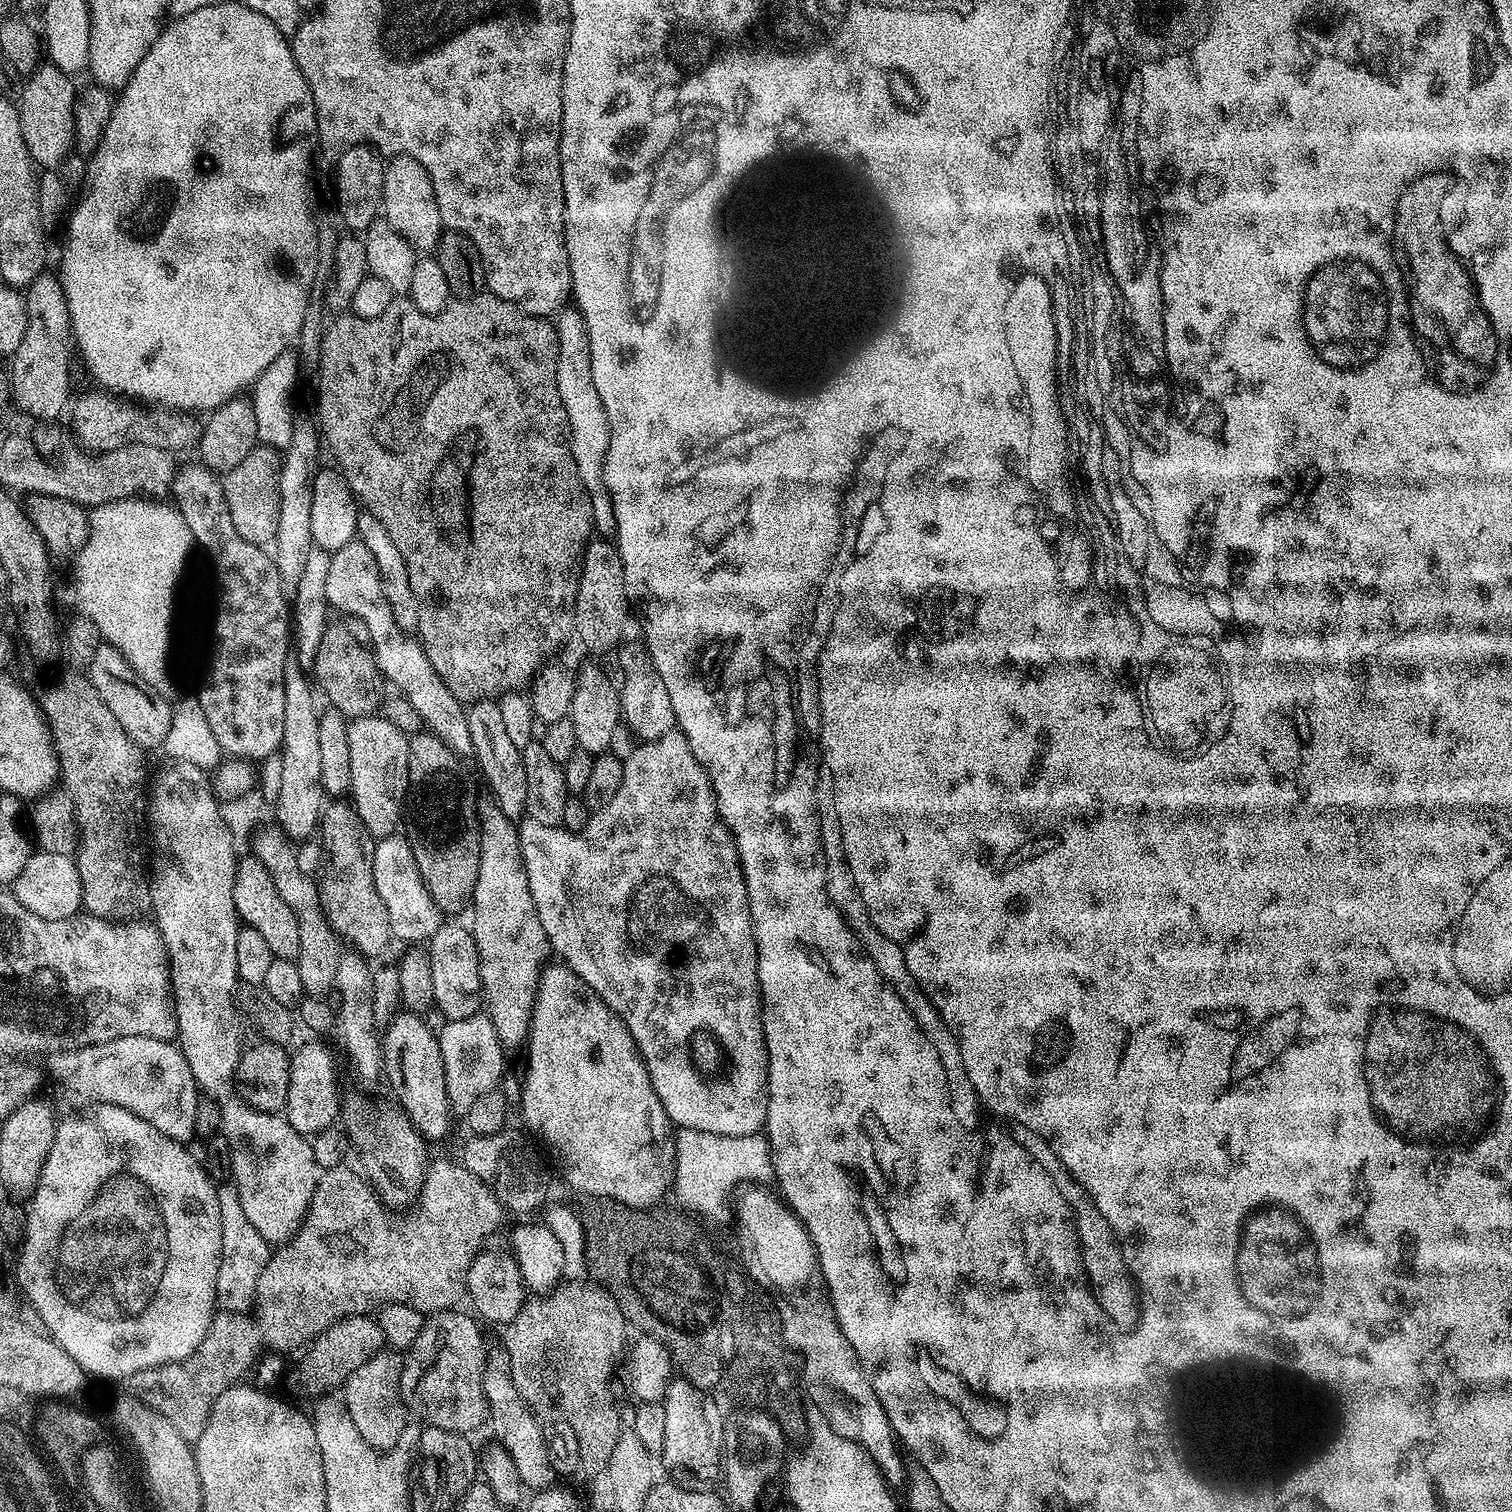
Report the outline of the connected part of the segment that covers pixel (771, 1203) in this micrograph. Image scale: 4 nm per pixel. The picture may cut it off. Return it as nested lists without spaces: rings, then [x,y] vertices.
[[[744,1186],[739,1189],[735,1197],[736,1228],[740,1231],[740,1256],[744,1259],[743,1271],[757,1285],[770,1290],[771,1295],[778,1301],[784,1340],[793,1352],[802,1357],[802,1388],[810,1404],[812,1399],[811,1407],[813,1409],[816,1407],[824,1415],[823,1423],[827,1427],[834,1429],[842,1438],[862,1446],[862,1450],[866,1450],[868,1457],[876,1463],[881,1475],[884,1476],[886,1485],[894,1486],[900,1483],[903,1485],[906,1480],[906,1467],[904,1468],[905,1457],[902,1455],[901,1445],[886,1418],[886,1410],[882,1410],[882,1402],[878,1402],[878,1394],[874,1394],[874,1386],[868,1381],[864,1367],[858,1362],[850,1342],[842,1334],[840,1323],[836,1321],[832,1300],[828,1296],[828,1286],[824,1282],[820,1260],[816,1257],[816,1248],[812,1245],[812,1239],[804,1229],[803,1222],[796,1217],[796,1213],[773,1189],[772,1192],[768,1186]]]

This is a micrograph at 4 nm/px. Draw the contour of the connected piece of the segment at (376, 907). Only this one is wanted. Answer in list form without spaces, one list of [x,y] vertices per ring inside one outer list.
[[[332,802],[323,809],[318,827],[318,839],[324,847],[324,873],[318,876],[320,886],[320,905],[330,922],[330,926],[335,930],[345,945],[348,944],[353,953],[364,958],[373,958],[384,947],[388,940],[393,939],[390,930],[390,917],[386,915],[386,905],[382,898],[378,898],[378,890],[374,886],[374,850],[376,849],[377,837],[362,826],[362,818],[358,818],[355,808],[348,802]]]

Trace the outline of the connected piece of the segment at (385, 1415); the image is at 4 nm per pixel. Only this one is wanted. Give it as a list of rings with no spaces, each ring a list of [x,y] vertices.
[[[383,1350],[347,1374],[343,1381],[342,1399],[346,1410],[350,1410],[350,1418],[354,1418],[354,1426],[358,1426],[358,1434],[381,1454],[393,1448],[398,1438],[402,1438],[406,1423],[406,1405],[400,1395],[401,1367],[402,1356],[399,1351]]]

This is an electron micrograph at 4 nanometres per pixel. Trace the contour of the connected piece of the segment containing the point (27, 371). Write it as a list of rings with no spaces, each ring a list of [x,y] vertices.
[[[44,271],[38,278],[34,278],[34,282],[30,282],[30,286],[24,292],[24,301],[26,302],[26,335],[22,338],[22,346],[18,346],[18,350],[10,358],[10,400],[13,405],[16,404],[24,411],[25,417],[31,418],[36,422],[44,422],[40,420],[56,420],[60,415],[65,415],[66,409],[70,404],[72,392],[72,352],[74,356],[74,341],[72,338],[72,323],[68,321],[68,303],[66,302],[66,294],[60,285],[59,275],[53,274],[51,271]]]

